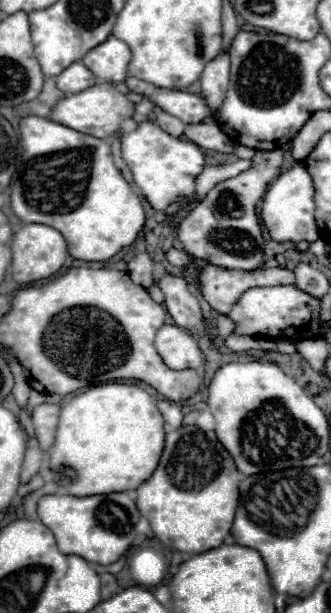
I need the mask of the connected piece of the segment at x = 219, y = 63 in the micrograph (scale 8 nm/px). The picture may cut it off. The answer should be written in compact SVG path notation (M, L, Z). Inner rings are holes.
M222 50L214 60L206 64L200 78L202 94L212 110L216 110L216 106L220 106L220 102L224 100L228 88L228 76L230 76L230 52Z

